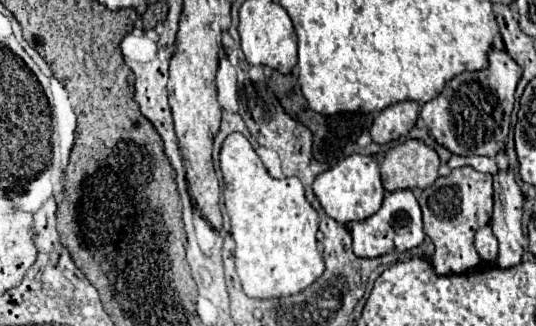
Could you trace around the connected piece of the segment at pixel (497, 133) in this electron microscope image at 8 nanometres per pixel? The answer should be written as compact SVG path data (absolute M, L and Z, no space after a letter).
M492 48L488 52L488 68L454 76L434 100L422 104L420 118L428 132L452 154L496 156L508 138L510 112L514 108L514 92L520 74L520 66L504 50Z

